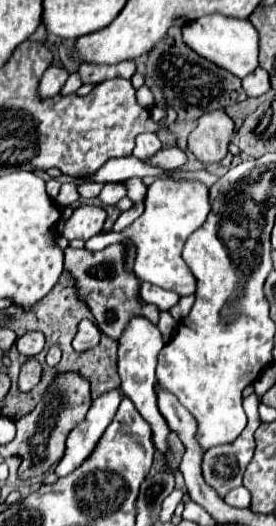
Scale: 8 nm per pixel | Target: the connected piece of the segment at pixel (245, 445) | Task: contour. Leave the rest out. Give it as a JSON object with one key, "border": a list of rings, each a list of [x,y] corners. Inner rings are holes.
{"border":[[[256,394],[244,398],[244,412],[248,416],[248,426],[244,428],[244,432],[234,442],[214,446],[204,452],[204,480],[214,490],[218,490],[220,496],[224,496],[236,486],[242,486],[244,470],[254,456],[254,432],[260,426]]]}

